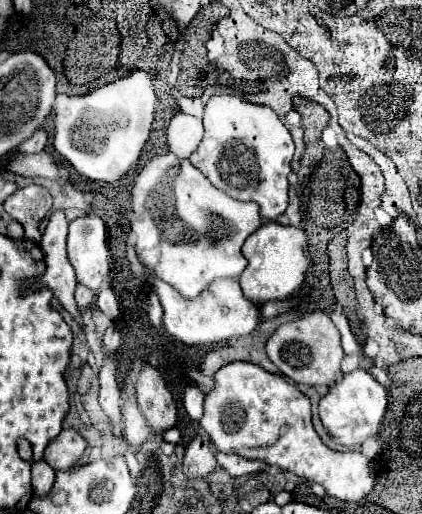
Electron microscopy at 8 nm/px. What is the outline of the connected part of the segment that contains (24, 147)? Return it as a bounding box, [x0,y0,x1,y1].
[19,129,47,153]

